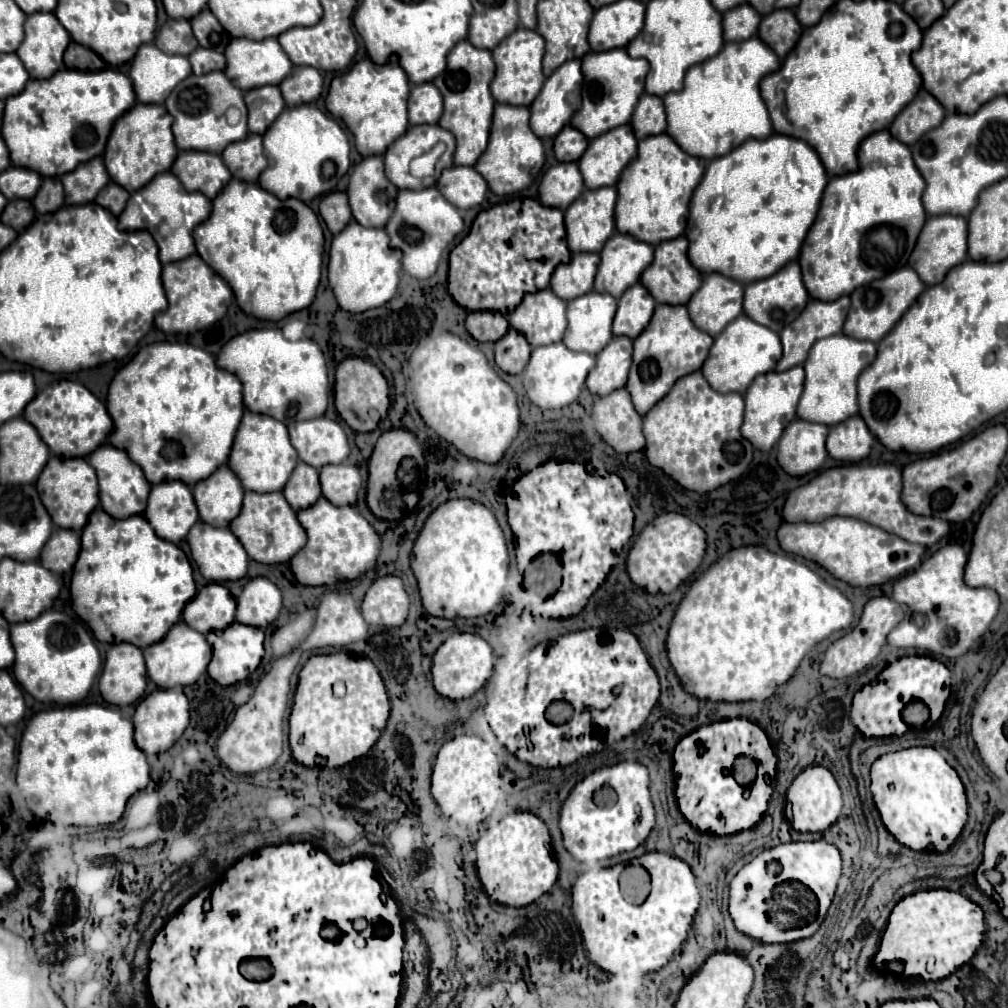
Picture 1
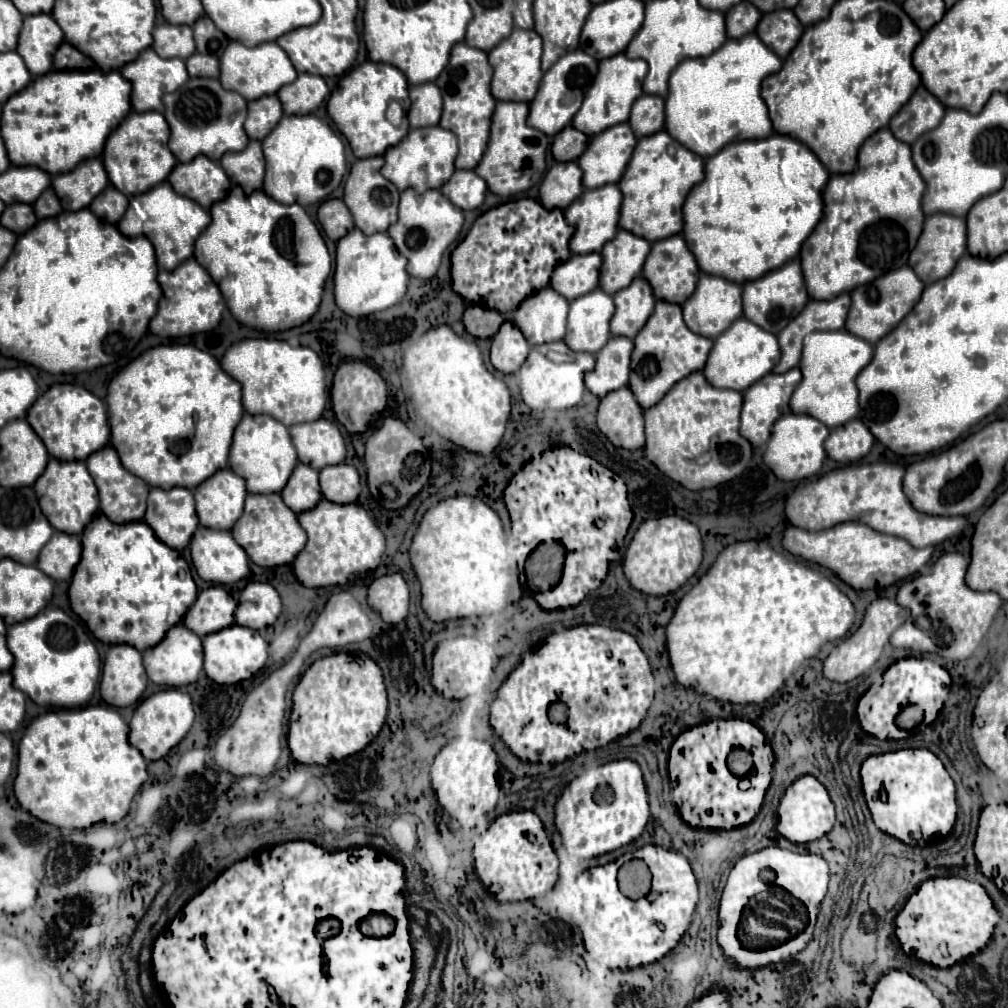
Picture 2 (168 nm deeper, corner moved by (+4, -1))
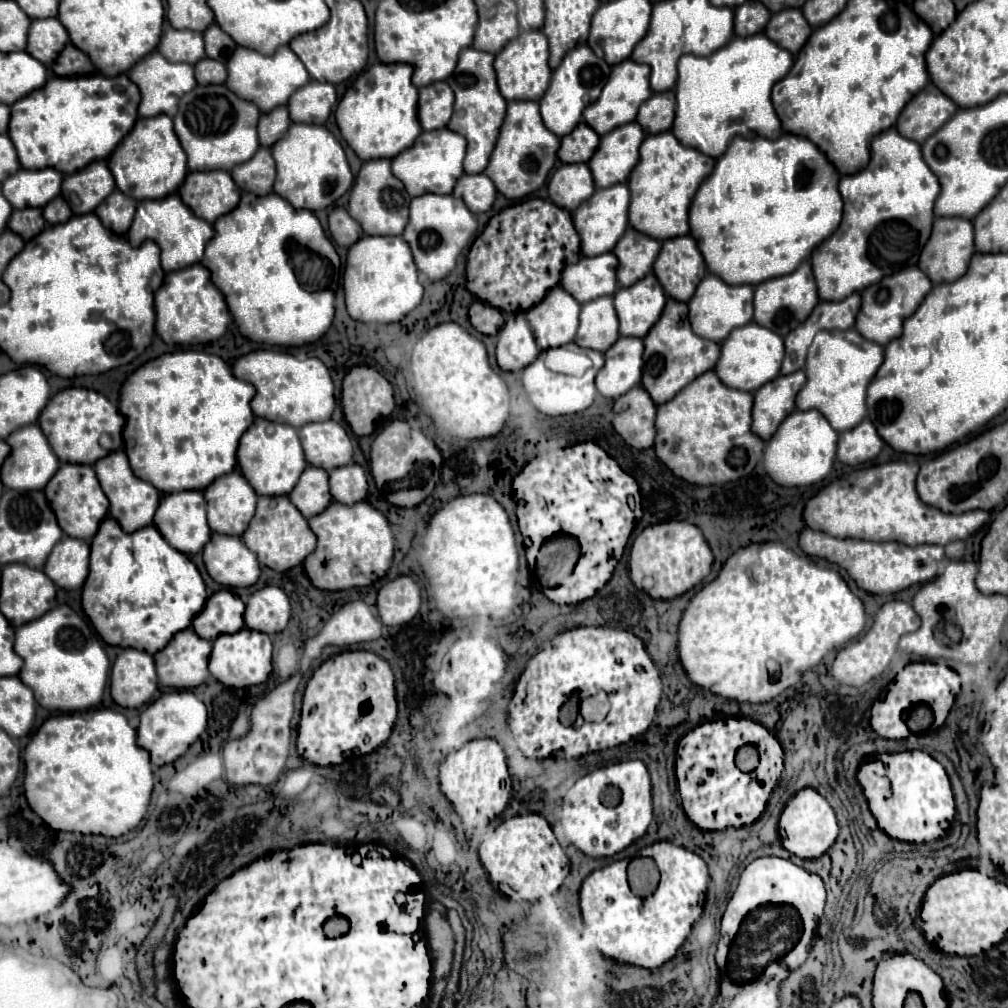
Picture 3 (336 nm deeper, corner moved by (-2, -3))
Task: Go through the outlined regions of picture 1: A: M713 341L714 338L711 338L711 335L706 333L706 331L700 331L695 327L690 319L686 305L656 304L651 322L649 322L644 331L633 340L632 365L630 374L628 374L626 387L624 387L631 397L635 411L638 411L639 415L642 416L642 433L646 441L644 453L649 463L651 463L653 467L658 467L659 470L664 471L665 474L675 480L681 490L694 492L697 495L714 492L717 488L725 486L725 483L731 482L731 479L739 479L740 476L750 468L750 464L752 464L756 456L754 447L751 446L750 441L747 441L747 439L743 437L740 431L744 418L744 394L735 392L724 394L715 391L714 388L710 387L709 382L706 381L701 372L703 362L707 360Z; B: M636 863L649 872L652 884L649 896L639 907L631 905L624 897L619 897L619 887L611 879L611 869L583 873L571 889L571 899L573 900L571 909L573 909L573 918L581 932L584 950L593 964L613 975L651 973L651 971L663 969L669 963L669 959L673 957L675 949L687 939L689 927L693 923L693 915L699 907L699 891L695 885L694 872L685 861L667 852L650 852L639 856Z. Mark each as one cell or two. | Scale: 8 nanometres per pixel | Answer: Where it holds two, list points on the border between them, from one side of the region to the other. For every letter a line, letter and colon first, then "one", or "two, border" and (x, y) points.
A: two, border (700, 370), (684, 374), (642, 416)
B: one

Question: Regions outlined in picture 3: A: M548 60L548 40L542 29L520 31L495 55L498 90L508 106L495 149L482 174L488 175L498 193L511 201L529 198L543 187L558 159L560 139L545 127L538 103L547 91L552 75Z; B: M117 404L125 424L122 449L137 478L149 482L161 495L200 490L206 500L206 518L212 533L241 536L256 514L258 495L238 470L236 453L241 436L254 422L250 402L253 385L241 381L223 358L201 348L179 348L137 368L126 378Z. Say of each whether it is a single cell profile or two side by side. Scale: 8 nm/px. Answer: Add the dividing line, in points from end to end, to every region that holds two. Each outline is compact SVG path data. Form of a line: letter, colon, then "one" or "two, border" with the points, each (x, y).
A: two, border (508, 101), (525, 99), (537, 101)
B: two, border (237, 470), (221, 474), (202, 491)

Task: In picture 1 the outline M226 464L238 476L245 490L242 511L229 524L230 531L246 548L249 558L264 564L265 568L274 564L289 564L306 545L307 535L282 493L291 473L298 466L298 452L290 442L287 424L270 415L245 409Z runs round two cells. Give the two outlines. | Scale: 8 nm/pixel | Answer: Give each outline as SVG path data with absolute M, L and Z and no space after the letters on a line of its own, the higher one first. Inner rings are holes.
M245 409L226 464L238 476L245 491L282 491L298 466L298 452L290 442L286 423L273 419L270 415L252 413Z
M245 491L242 511L231 521L229 528L243 544L243 548L246 548L249 558L264 564L265 568L274 564L289 564L292 557L307 543L306 531L282 491Z

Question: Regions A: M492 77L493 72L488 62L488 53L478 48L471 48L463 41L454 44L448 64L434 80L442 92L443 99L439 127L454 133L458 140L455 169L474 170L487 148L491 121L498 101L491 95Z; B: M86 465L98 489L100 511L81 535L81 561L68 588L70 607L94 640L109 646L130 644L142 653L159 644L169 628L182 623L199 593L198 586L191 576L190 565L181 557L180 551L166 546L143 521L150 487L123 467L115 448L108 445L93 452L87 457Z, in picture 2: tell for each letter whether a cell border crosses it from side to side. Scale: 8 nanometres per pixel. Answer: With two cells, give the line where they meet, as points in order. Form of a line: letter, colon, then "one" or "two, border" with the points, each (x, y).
A: one
B: two, border (99, 511), (116, 523), (142, 520)

